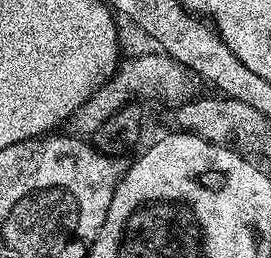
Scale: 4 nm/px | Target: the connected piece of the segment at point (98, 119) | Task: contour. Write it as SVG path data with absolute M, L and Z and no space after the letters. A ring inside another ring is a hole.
M165 53L158 55L138 55L135 59L123 58L119 62L115 72L106 80L102 86L96 89L92 97L88 97L86 103L76 109L76 113L71 115L68 123L72 128L73 134L78 137L90 137L108 117L122 110L123 107L133 104L134 99L139 95L142 99L158 98L162 103L172 103L170 105L179 105L191 99L199 98L200 80L197 75L193 74L189 67L176 61L172 56Z

